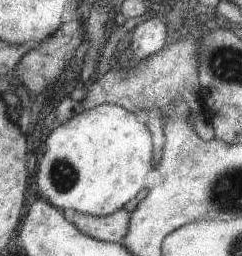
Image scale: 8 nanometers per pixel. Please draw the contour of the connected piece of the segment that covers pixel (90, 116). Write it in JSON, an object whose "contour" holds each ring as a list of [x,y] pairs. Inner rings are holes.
{"contour":[[[106,103],[93,109],[79,110],[78,114],[71,119],[68,119],[65,123],[59,124],[47,137],[46,149],[43,154],[43,158],[39,162],[39,169],[36,176],[36,184],[39,188],[40,195],[45,200],[50,201],[56,208],[60,210],[75,210],[83,212],[84,214],[94,215],[97,217],[105,217],[114,214],[116,211],[122,209],[122,206],[126,206],[132,198],[138,196],[138,192],[142,188],[148,187],[148,174],[154,170],[154,140],[152,140],[152,132],[150,128],[146,126],[145,120],[142,115],[134,114],[127,108],[120,105],[113,105],[112,103]]]}

